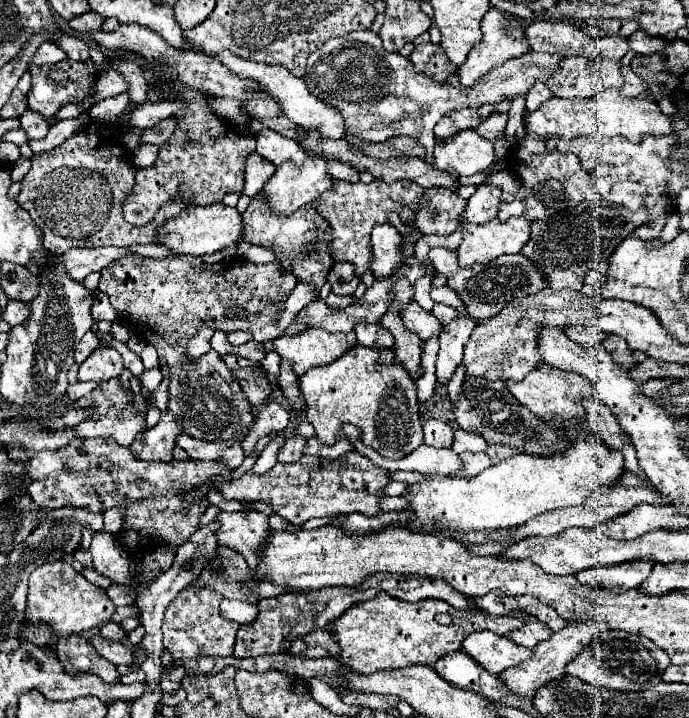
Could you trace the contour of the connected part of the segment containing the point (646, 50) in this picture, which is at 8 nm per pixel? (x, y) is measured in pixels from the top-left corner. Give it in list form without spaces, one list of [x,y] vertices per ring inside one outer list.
[[[638,30],[632,36],[628,36],[628,42],[636,54],[654,54],[654,52],[660,52],[668,44],[666,38],[648,36],[644,30]]]

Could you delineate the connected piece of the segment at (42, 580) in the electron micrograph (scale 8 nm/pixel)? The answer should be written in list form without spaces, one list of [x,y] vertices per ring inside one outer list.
[[[64,560],[44,562],[30,574],[26,618],[30,622],[46,622],[60,636],[70,636],[72,632],[84,632],[88,628],[100,626],[112,620],[114,612],[116,612],[116,606],[108,598],[106,590],[88,582],[80,572],[76,572]]]

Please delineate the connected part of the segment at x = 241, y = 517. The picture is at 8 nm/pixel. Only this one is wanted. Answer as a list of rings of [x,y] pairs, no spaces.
[[[258,510],[218,512],[216,520],[220,522],[216,530],[218,544],[238,550],[246,560],[252,560],[252,548],[268,536],[268,516]]]

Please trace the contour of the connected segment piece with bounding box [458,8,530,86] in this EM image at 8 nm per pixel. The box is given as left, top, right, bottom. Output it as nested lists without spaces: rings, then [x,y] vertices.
[[[490,8],[482,20],[482,32],[484,32],[484,40],[468,54],[468,60],[462,64],[462,68],[458,70],[458,78],[462,86],[472,86],[480,76],[484,76],[490,68],[500,66],[502,62],[516,58],[524,52],[530,52],[530,44],[526,40],[526,32],[524,32],[524,22],[520,18],[510,18],[506,14],[502,14],[496,8]]]

